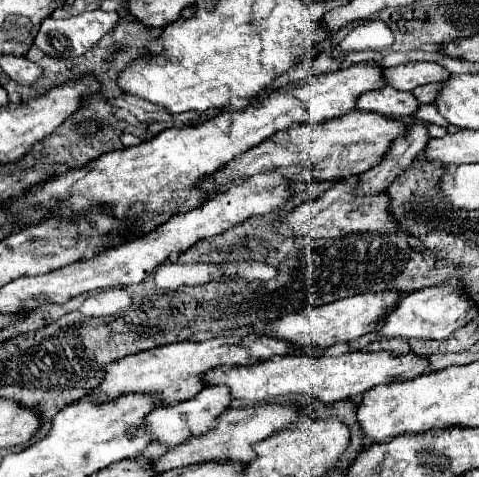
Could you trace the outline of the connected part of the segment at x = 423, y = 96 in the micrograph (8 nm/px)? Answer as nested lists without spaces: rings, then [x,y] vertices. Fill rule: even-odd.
[[[435,82],[435,84],[425,84],[425,86],[419,86],[417,90],[413,90],[413,94],[417,94],[419,102],[421,104],[431,104],[437,96],[439,96],[439,90],[441,90],[443,82]]]

